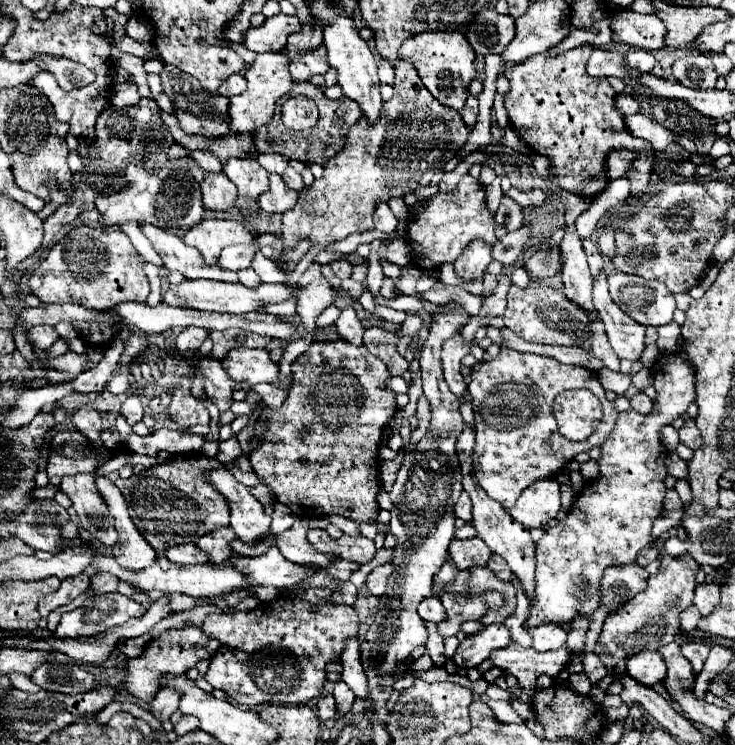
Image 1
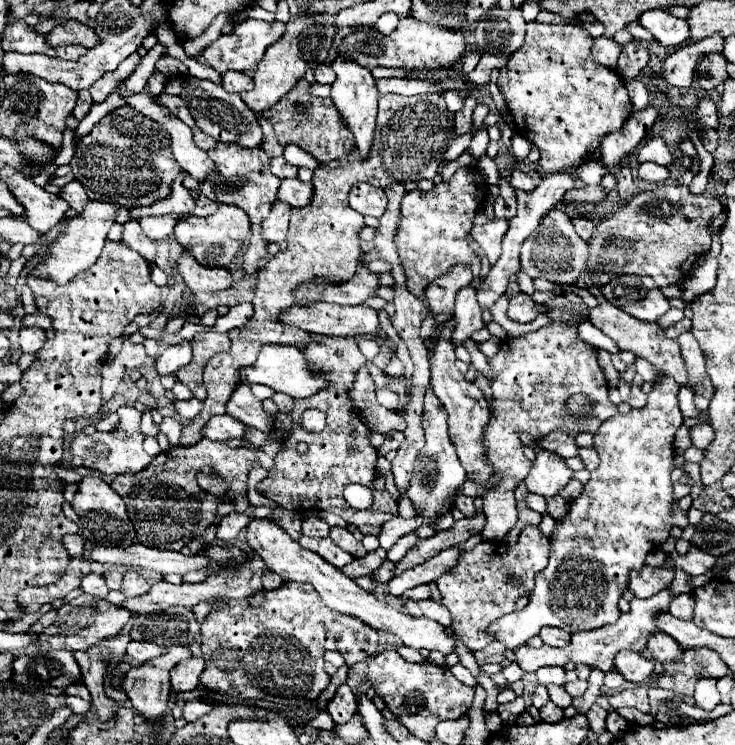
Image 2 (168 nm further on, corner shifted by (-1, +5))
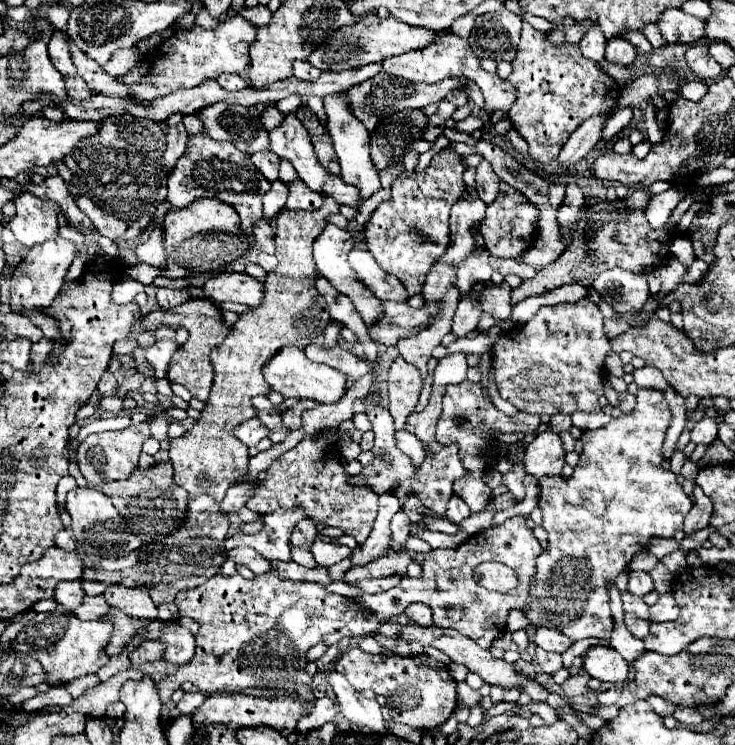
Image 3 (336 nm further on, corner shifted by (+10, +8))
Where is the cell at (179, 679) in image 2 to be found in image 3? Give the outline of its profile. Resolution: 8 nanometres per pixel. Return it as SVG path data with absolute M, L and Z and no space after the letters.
M180 625L162 629L160 641L166 645L164 661L174 667L184 667L194 657L194 635Z

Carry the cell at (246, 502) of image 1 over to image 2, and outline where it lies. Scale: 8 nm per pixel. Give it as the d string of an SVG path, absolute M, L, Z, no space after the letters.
M251 520L247 530L247 542L251 546L251 550L265 560L265 564L277 572L283 580L297 580L297 582L309 582L313 584L313 588L319 592L319 596L323 598L323 602L343 614L355 616L359 620L363 620L365 624L369 624L375 630L389 630L395 636L399 636L399 640L415 650L427 648L427 650L439 650L443 654L451 654L455 652L457 640L453 636L449 636L445 632L445 626L435 624L435 620L427 620L425 616L407 616L401 610L395 610L391 606L387 606L385 602L377 600L371 592L359 588L351 578L347 578L339 568L331 566L329 562L325 562L321 556L317 556L311 550L301 548L297 542L291 540L291 536L281 530L275 522L271 520Z

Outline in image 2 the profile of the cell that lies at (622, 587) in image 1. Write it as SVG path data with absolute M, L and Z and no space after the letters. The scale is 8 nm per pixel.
M643 566L641 570L631 572L629 576L629 590L635 594L635 598L651 598L655 592L661 592L671 584L675 576L675 569L659 570Z

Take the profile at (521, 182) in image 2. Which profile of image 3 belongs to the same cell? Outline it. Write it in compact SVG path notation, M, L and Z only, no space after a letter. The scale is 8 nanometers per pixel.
M500 183L498 199L486 209L486 217L480 225L480 233L484 237L484 245L490 255L494 257L518 257L526 247L528 241L532 241L532 233L536 231L536 207L514 187L508 183Z

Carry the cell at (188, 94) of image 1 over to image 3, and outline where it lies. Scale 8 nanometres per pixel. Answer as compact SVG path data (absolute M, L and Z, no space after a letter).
M214 103L200 109L196 117L212 139L230 141L250 155L268 149L268 131L260 125L260 119L254 119L242 105Z

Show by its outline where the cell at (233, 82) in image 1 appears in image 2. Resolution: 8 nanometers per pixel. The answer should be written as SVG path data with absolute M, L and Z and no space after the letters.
M225 72L223 74L223 84L221 84L227 92L247 92L253 88L253 78L251 74L245 72Z

